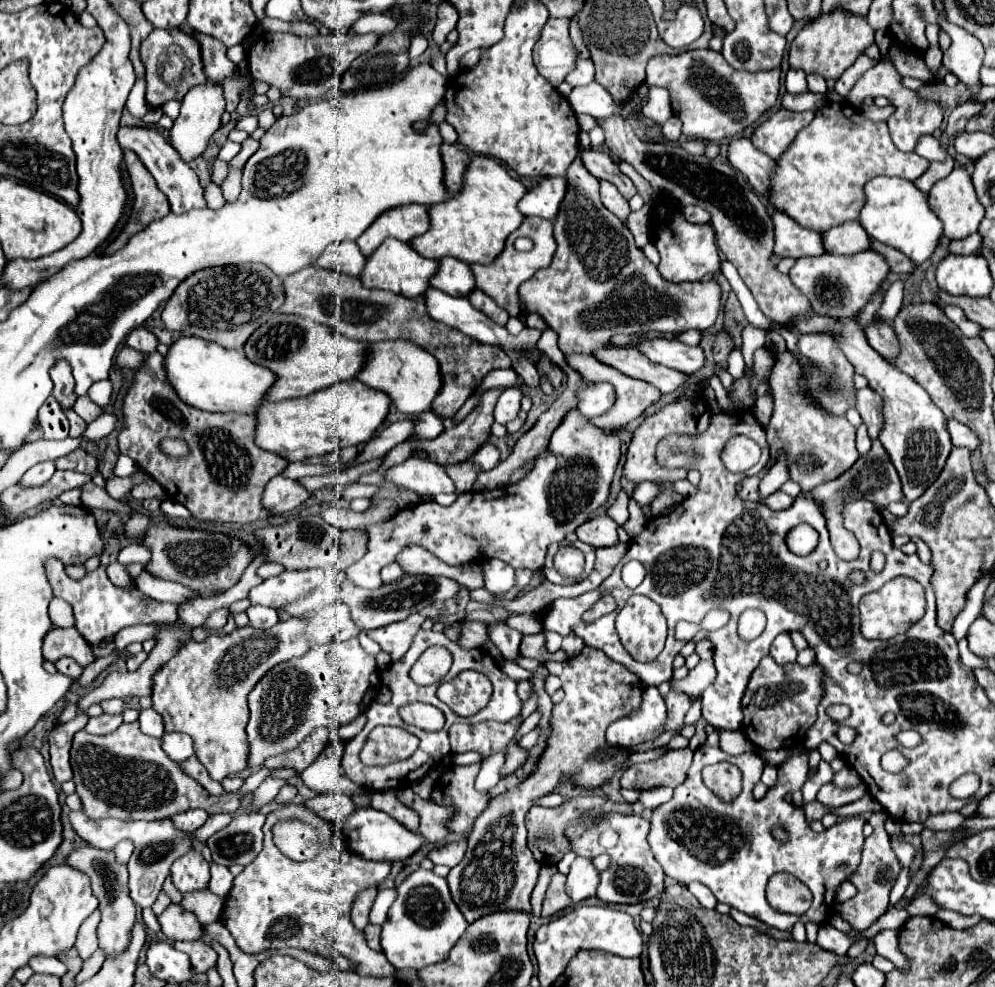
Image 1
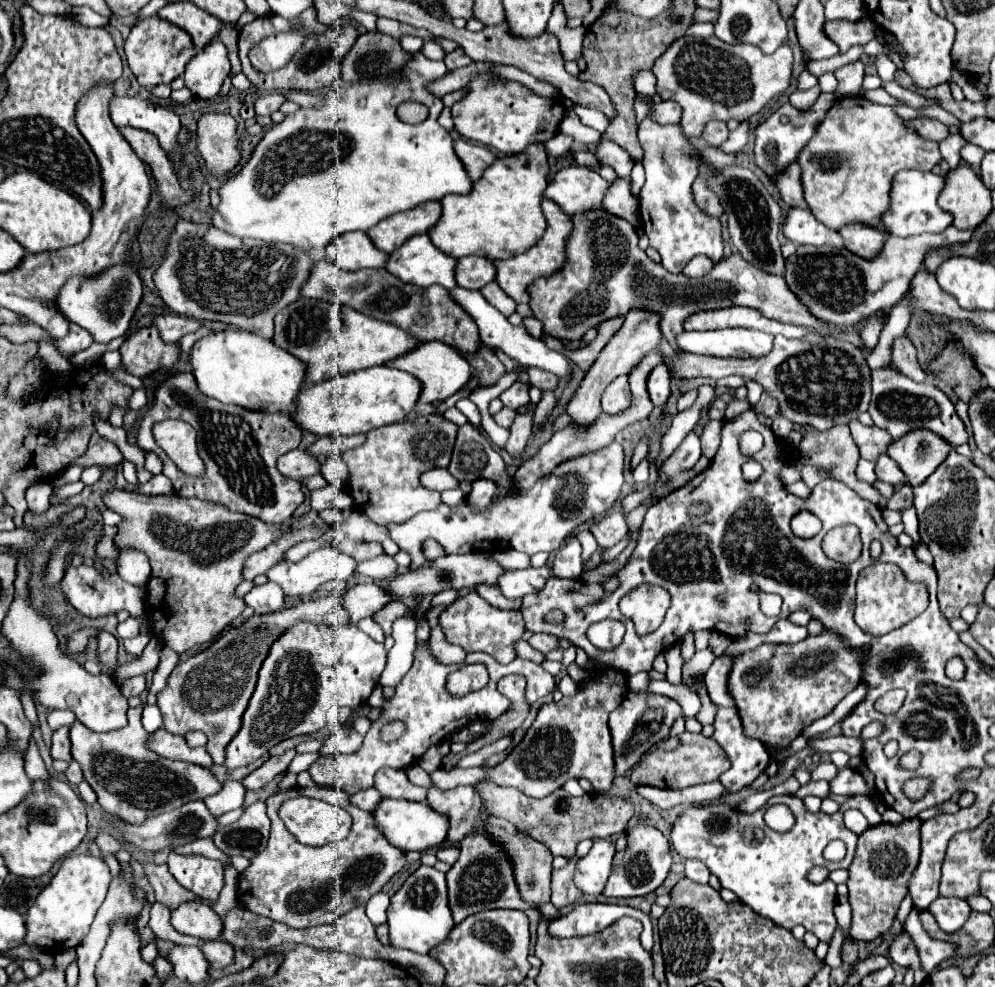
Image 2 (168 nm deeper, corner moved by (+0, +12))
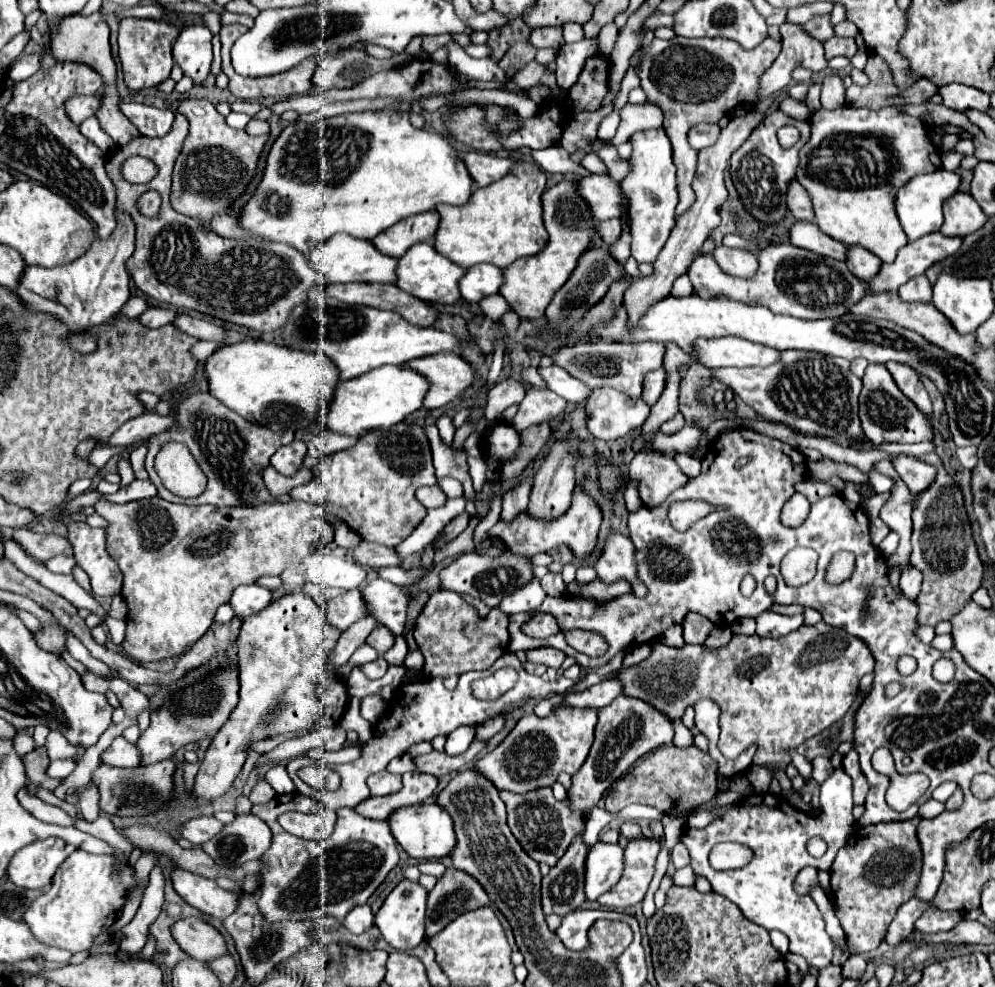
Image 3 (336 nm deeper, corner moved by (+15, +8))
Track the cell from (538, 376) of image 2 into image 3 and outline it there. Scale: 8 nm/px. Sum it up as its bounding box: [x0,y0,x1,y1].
[511,387,567,431]

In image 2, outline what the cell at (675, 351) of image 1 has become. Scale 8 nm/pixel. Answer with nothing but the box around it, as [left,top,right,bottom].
[676,329,774,357]

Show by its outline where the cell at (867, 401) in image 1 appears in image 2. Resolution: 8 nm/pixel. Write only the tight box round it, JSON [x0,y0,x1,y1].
[870,367,970,445]

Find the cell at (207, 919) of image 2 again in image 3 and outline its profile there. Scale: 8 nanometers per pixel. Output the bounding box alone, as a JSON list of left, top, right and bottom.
[173,917,227,963]

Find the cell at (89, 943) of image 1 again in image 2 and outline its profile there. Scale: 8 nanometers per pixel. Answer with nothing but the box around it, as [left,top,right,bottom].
[96,833,125,856]

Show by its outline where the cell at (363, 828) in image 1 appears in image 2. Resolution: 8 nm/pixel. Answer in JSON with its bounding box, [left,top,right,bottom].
[374,799,448,851]

